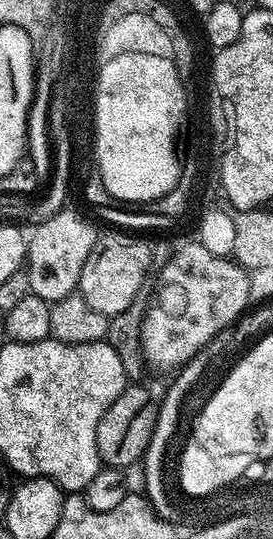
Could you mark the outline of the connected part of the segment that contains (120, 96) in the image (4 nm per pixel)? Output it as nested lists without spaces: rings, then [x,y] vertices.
[[[140,52],[115,58],[103,71],[99,86],[99,137],[93,140],[97,169],[105,188],[119,204],[141,202],[149,204],[151,195],[167,190],[175,179],[175,161],[171,154],[171,131],[176,122],[188,113],[184,79],[179,76],[175,63],[164,57]]]

